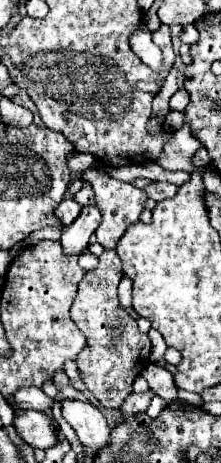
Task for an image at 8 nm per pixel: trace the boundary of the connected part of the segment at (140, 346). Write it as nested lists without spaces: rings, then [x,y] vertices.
[[[105,250],[99,256],[97,270],[87,272],[79,282],[77,298],[71,306],[71,320],[87,338],[85,348],[75,358],[75,364],[87,390],[103,408],[121,406],[125,396],[133,392],[133,380],[147,368],[151,352],[149,336],[137,328],[137,322],[121,308],[117,300],[117,286],[121,278],[121,260],[117,258],[117,252]]]

